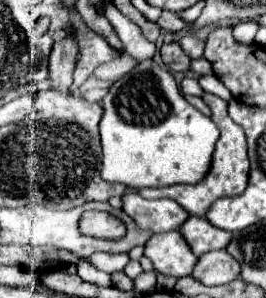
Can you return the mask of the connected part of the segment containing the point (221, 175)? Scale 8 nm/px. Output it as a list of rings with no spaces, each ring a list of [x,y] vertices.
[[[202,93],[202,99],[206,101],[206,105],[212,111],[210,119],[220,129],[220,139],[216,143],[212,167],[210,167],[210,173],[206,175],[206,179],[200,181],[200,183],[196,183],[196,185],[172,185],[172,187],[158,187],[158,189],[140,189],[140,195],[146,197],[146,199],[164,199],[164,197],[170,197],[176,203],[180,203],[190,215],[198,215],[198,217],[204,217],[206,211],[210,209],[210,205],[216,199],[240,195],[246,189],[246,185],[248,185],[248,173],[250,173],[250,161],[248,161],[248,155],[246,155],[246,149],[248,149],[246,135],[244,135],[242,127],[236,125],[228,117],[228,103],[224,99],[220,99],[220,97],[216,97],[216,95],[210,95],[210,93]]]

